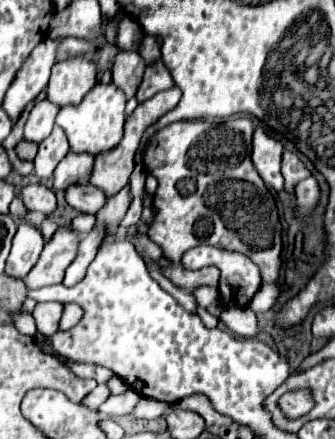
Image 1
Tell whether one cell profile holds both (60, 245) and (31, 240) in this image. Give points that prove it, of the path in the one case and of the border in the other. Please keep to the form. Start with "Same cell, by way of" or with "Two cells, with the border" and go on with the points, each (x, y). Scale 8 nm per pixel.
Two cells, with the border (24, 280), (26, 275), (32, 270), (32, 267), (40, 260), (45, 243)

